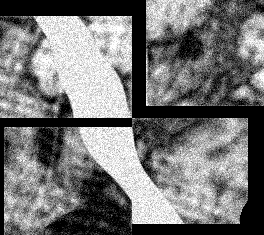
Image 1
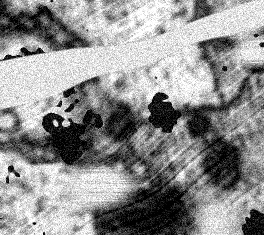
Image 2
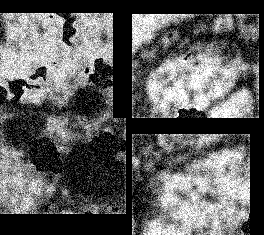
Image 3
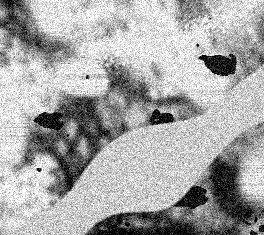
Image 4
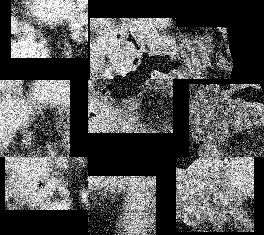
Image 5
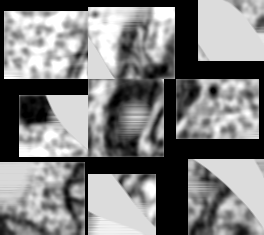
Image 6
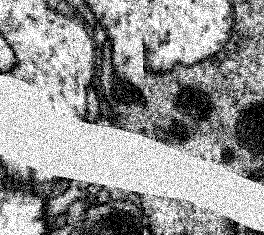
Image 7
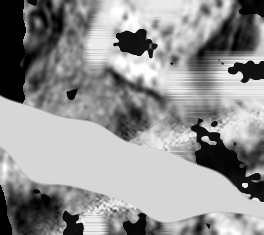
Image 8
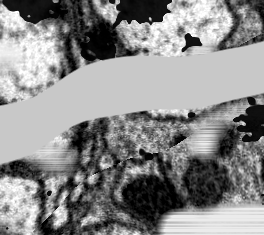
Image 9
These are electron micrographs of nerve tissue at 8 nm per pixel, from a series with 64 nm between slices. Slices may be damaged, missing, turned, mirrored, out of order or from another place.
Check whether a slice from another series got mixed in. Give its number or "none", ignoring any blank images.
6

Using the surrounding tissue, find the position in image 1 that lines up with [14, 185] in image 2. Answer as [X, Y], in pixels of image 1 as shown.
[240, 172]

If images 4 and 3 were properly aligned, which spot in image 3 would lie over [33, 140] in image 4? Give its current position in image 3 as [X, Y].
[176, 160]

